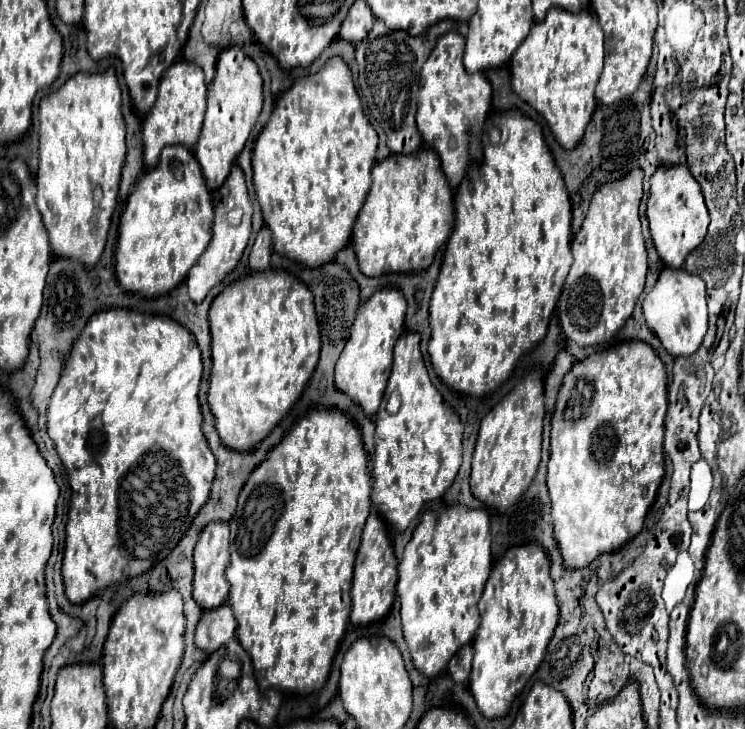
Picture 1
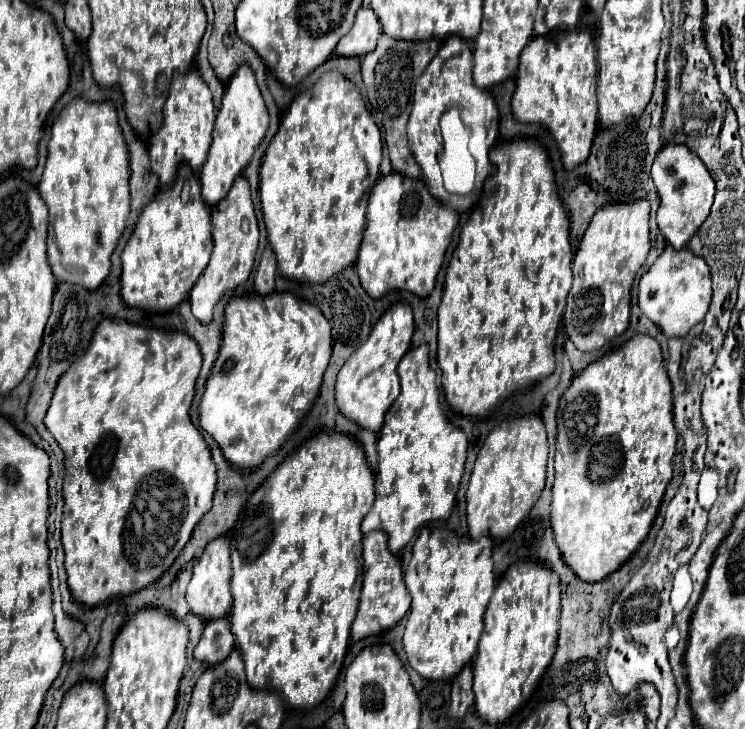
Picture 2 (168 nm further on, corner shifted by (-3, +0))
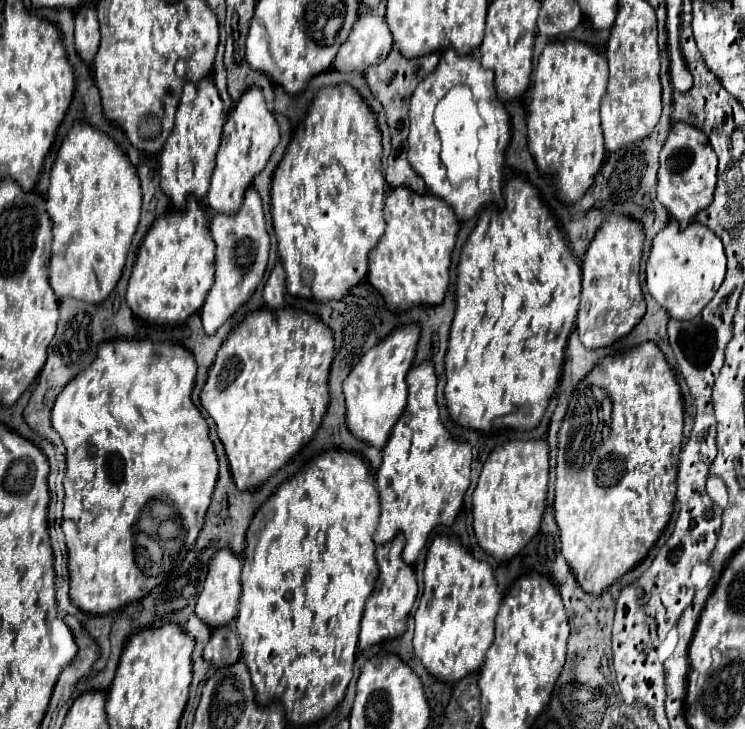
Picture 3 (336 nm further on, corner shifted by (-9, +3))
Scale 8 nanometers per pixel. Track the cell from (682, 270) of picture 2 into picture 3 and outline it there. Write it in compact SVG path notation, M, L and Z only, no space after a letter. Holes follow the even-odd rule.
M671 219L669 225L653 239L651 255L647 261L647 291L667 311L671 319L691 321L695 315L699 315L699 311L713 299L713 295L721 287L725 279L725 263L727 263L727 257L723 251L723 243L707 227L693 221L687 229L681 229L679 223Z

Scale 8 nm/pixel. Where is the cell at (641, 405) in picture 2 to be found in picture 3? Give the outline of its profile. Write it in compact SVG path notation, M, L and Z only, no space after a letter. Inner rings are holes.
M647 341L621 355L603 357L577 385L559 429L555 521L561 531L561 555L583 591L599 595L633 569L659 539L675 501L677 463L683 443L683 397L661 349Z

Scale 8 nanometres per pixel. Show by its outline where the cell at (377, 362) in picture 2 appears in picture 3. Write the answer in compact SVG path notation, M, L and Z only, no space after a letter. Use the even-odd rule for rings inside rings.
M417 323L393 329L385 339L381 339L359 359L359 363L351 369L351 373L343 381L343 395L347 403L347 415L345 415L347 427L351 429L351 433L355 433L355 437L361 437L363 441L375 445L377 449L383 449L395 421L399 419L399 413L403 413L407 405L405 375L413 365L417 341L419 341Z

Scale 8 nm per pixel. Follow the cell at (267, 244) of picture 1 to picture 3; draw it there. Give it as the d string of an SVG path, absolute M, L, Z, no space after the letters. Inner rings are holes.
M281 261L275 263L275 267L269 273L269 279L263 287L263 299L269 309L277 309L283 305L283 293L285 293L285 269Z

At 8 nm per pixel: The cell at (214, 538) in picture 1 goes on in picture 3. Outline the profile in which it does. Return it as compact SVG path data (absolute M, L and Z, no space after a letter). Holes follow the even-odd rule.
M219 549L197 599L195 613L211 627L229 625L237 617L237 603L241 597L241 561L231 549Z

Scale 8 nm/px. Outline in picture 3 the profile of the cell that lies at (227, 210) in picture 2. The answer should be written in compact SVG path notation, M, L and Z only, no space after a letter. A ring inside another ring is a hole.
M249 187L243 197L243 205L237 213L221 215L217 213L211 219L211 235L217 245L217 269L215 283L209 289L205 303L201 307L203 329L207 335L213 335L257 289L263 279L267 257L269 257L269 235L265 229L265 217L261 207L261 197L255 187Z

